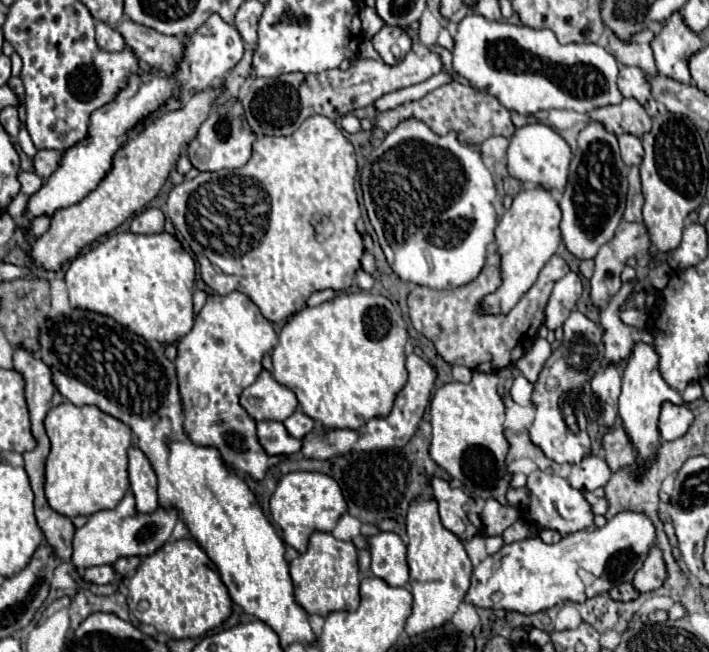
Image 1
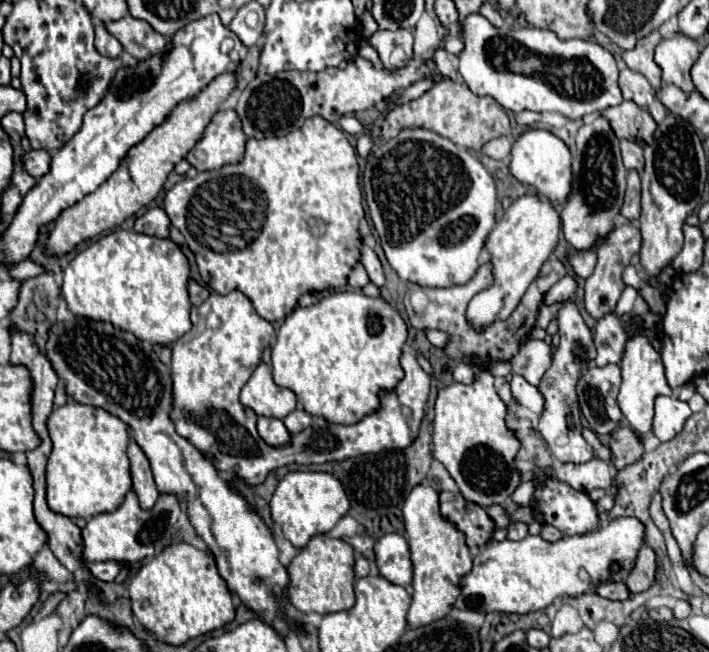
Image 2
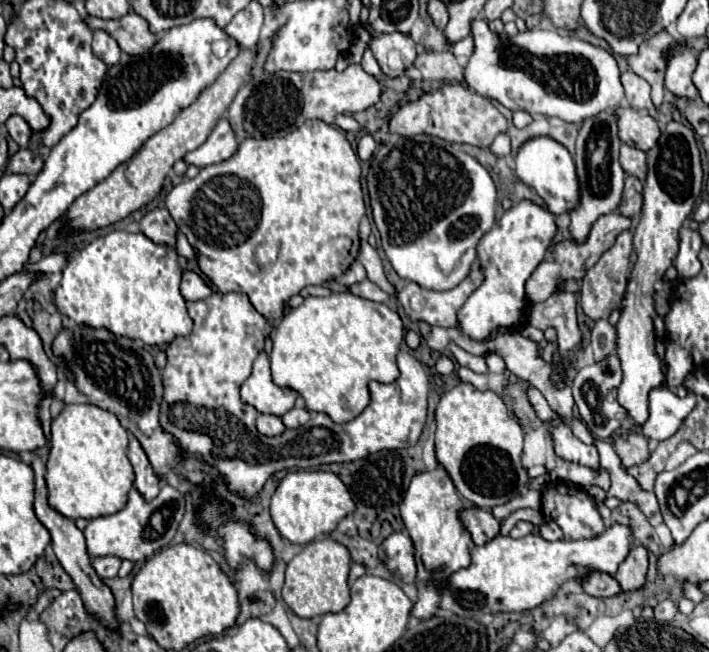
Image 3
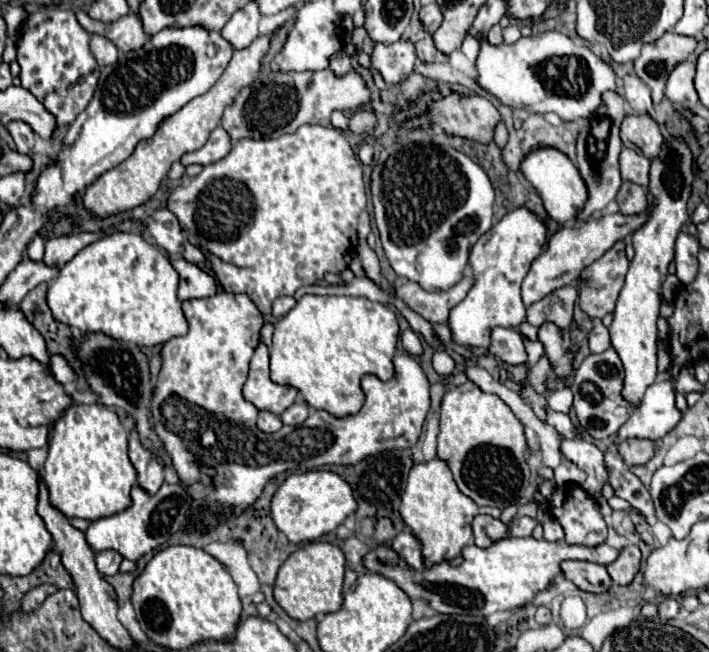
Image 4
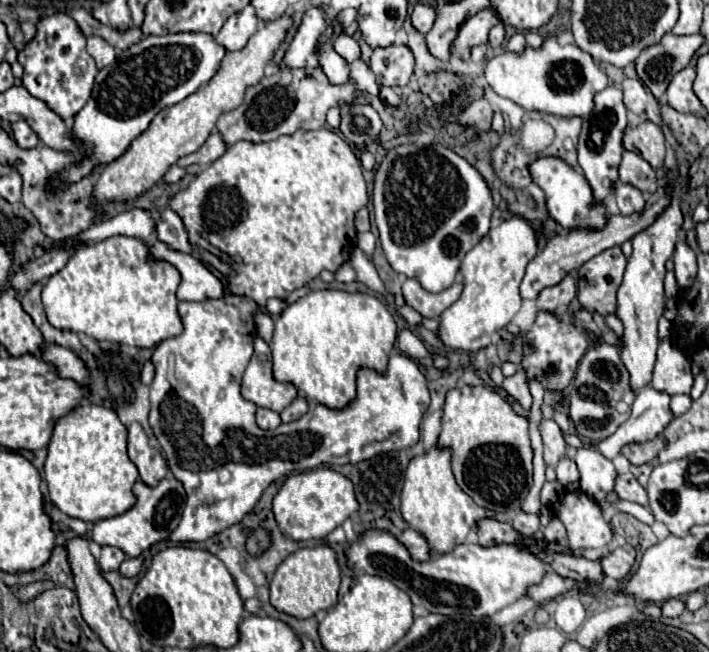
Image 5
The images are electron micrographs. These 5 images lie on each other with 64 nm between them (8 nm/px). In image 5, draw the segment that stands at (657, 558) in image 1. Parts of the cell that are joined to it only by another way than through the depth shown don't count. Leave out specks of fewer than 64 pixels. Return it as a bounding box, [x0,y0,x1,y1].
[602,544,636,580]

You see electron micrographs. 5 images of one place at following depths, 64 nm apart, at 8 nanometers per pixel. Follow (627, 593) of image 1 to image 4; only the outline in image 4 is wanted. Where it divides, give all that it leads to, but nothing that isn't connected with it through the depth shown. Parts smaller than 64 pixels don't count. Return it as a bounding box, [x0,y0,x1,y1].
[564,560,612,594]

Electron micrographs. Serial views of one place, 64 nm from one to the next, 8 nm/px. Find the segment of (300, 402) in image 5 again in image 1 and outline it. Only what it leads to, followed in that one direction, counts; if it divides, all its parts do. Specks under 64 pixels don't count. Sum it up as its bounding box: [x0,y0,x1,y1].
[284,410,314,438]

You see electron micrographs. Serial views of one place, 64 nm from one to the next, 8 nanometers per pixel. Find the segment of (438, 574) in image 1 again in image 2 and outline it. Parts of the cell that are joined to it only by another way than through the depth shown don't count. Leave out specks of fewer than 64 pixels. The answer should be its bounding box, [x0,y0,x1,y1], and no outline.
[402,484,472,628]

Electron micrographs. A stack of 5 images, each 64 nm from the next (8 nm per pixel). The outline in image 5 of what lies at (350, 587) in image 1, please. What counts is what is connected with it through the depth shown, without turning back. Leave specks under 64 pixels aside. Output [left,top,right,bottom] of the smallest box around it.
[270,546,340,618]

